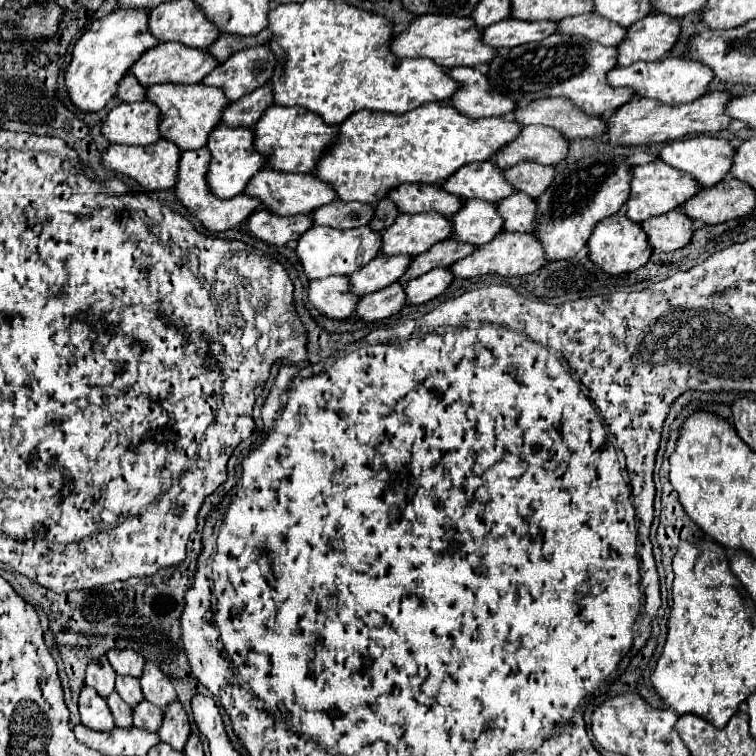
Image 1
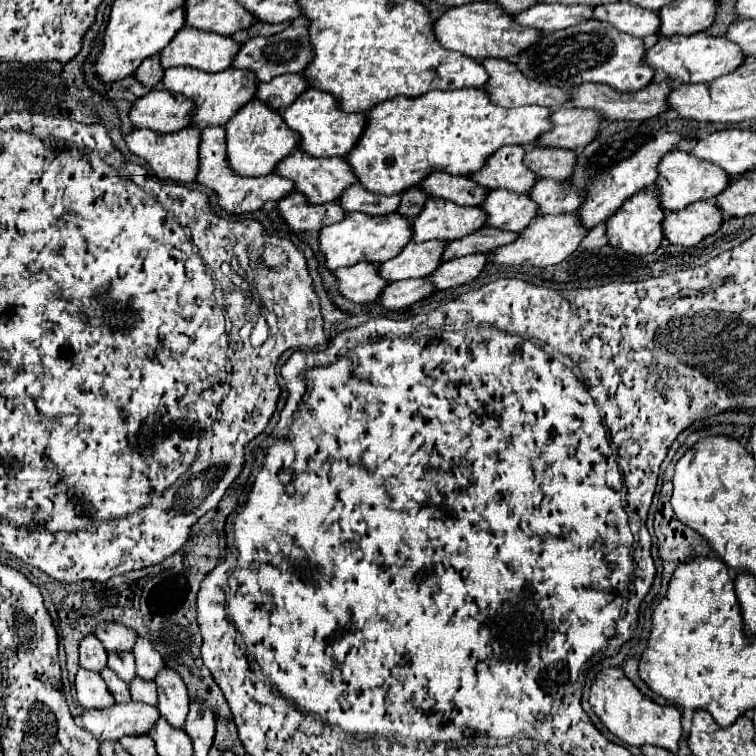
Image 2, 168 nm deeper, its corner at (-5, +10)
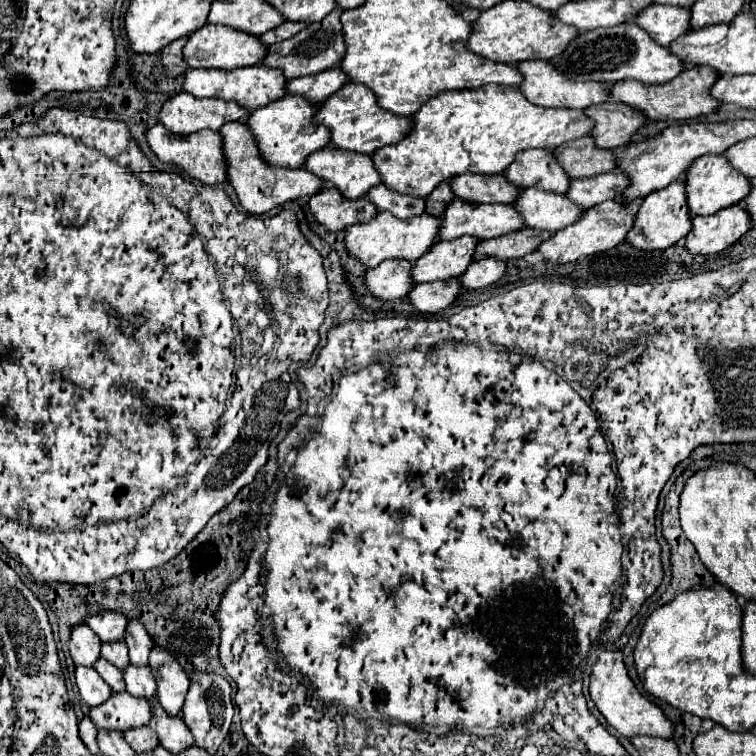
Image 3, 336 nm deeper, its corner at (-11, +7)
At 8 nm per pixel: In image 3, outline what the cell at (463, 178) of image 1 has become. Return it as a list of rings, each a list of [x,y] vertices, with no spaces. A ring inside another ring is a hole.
[[[526,149],[516,153],[502,175],[520,189],[536,187],[552,193],[564,193],[570,183],[568,175],[564,175],[564,169],[552,159],[548,149]]]

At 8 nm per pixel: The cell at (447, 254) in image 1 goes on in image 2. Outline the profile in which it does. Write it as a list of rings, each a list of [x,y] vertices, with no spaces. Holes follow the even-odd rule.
[[[484,226],[478,232],[472,232],[460,240],[454,240],[448,244],[448,248],[444,250],[444,260],[454,260],[460,256],[470,256],[470,254],[478,254],[478,252],[494,252],[500,246],[506,246],[510,242],[514,242],[518,238],[516,232],[502,232],[500,228],[490,228]]]

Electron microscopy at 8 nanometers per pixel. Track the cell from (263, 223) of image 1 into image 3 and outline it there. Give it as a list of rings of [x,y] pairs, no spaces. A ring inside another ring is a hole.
[[[324,187],[320,193],[310,197],[310,211],[328,231],[342,231],[342,227],[354,223],[368,223],[376,215],[376,209],[372,203],[368,203],[368,199],[340,199],[332,187]]]

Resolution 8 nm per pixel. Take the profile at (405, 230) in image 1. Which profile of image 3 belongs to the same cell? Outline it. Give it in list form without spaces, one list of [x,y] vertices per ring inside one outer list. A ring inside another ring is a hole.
[[[456,199],[446,207],[442,215],[438,239],[448,241],[462,235],[472,235],[476,239],[492,239],[504,235],[494,231],[510,233],[522,227],[524,223],[520,223],[520,217],[516,215],[516,209],[512,205],[468,205]]]

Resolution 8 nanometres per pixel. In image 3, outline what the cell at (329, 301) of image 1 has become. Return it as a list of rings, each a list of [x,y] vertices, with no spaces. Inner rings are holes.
[[[392,259],[384,261],[374,269],[366,271],[366,287],[374,299],[390,301],[404,297],[412,289],[412,279],[408,279],[408,261]]]

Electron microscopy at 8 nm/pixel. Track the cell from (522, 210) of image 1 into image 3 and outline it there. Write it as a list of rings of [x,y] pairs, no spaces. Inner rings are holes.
[[[604,173],[588,179],[576,179],[570,181],[570,187],[566,191],[566,197],[576,203],[582,209],[588,209],[592,205],[598,205],[608,199],[616,199],[620,191],[628,185],[628,177],[620,173]]]

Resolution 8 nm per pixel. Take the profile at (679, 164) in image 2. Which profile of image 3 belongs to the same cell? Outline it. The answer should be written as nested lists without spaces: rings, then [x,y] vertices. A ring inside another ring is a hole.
[[[702,155],[686,169],[686,199],[690,215],[712,215],[728,205],[736,205],[748,195],[750,181],[740,175],[722,155]]]

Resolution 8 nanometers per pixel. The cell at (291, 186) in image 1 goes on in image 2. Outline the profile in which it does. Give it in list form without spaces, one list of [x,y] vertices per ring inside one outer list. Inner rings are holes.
[[[294,150],[290,156],[286,156],[278,164],[276,174],[294,180],[294,188],[298,192],[302,192],[308,198],[308,202],[312,202],[312,204],[326,204],[326,202],[338,200],[348,186],[358,182],[350,164],[346,162],[346,158],[338,158],[338,156],[334,156],[334,158],[314,158],[314,156],[306,156],[306,152],[298,152],[298,150]]]

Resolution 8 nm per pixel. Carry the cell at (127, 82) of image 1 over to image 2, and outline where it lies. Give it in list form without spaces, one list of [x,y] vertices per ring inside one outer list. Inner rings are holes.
[[[160,54],[146,58],[136,70],[136,78],[148,88],[158,86],[162,82],[162,76],[164,76],[164,68],[160,66]]]

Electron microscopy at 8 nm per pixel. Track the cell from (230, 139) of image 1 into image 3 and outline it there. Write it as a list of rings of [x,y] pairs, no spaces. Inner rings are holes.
[[[288,95],[250,113],[246,127],[254,135],[258,151],[268,165],[298,169],[304,165],[310,153],[324,149],[328,145],[328,131],[312,123],[312,111],[314,111],[312,103],[302,99],[300,95]]]

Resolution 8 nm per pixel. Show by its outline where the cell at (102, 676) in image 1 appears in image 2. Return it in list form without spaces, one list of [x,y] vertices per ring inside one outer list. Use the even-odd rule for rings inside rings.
[[[90,634],[90,636],[84,636],[84,640],[80,640],[80,666],[86,668],[86,670],[92,670],[92,672],[100,672],[104,666],[106,666],[106,650],[102,648],[100,640]]]

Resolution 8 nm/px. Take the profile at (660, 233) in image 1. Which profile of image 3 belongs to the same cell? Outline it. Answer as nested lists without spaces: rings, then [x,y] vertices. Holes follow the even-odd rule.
[[[742,205],[726,207],[708,217],[694,217],[692,229],[686,235],[686,249],[690,253],[712,255],[720,253],[738,241],[750,229],[750,217]]]

